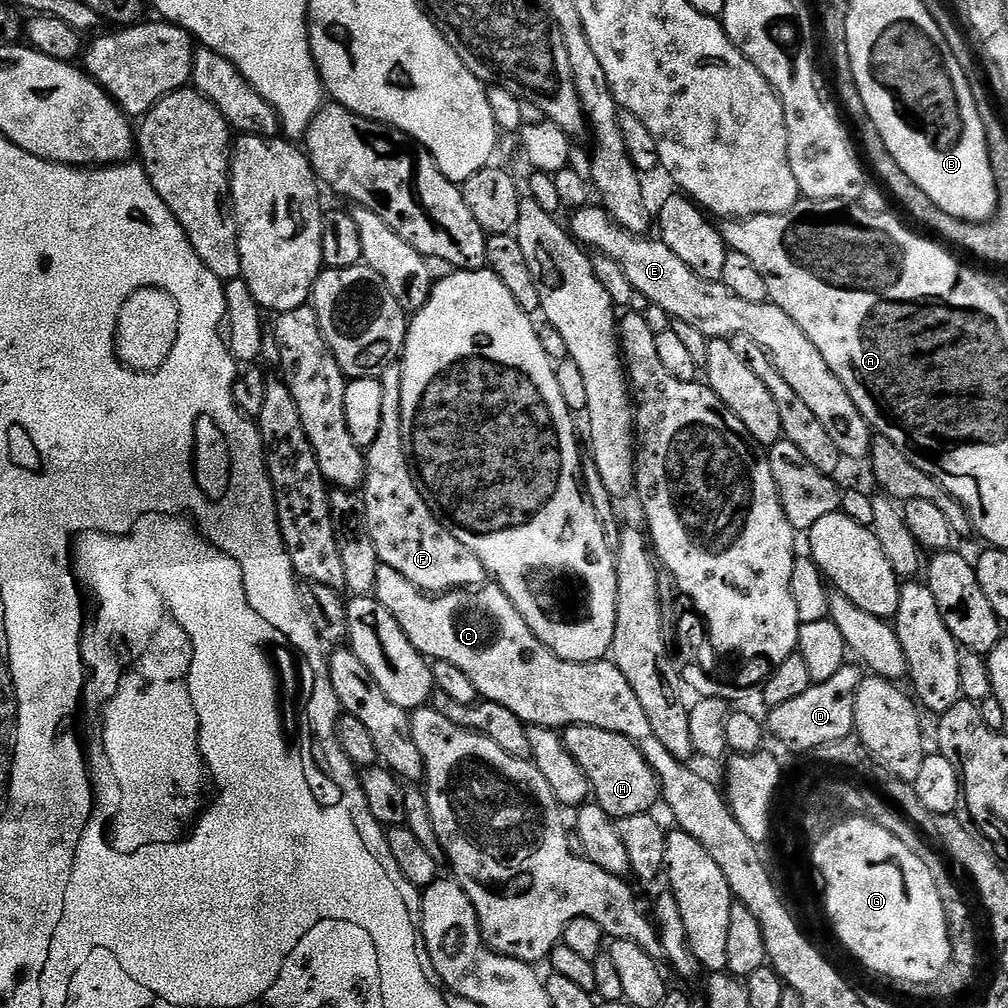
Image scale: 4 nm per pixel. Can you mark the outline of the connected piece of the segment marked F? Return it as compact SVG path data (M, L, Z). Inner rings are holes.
M389 366L383 369L379 381L382 386L382 426L378 429L378 438L374 438L374 442L366 450L362 485L362 523L368 537L374 542L376 557L387 571L389 568L392 574L406 578L406 582L410 582L425 594L475 590L489 579L488 572L474 553L466 550L466 546L462 546L462 542L458 542L458 538L454 538L454 534L450 534L450 530L444 527L443 520L425 500L408 464L408 455L402 442L402 378L399 367Z

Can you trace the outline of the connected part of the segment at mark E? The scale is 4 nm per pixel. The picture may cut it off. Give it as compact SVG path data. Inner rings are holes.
M585 206L571 213L571 235L585 249L595 250L616 262L622 268L622 274L630 278L630 286L637 297L645 296L648 304L666 310L672 320L687 322L710 338L745 336L758 342L758 346L762 346L765 354L772 359L778 374L786 378L790 390L794 390L796 397L810 406L814 418L818 418L826 434L834 438L834 446L838 446L841 457L860 460L871 453L873 429L864 421L858 406L854 406L854 398L846 394L846 386L838 382L834 370L830 370L822 354L818 354L818 346L806 338L798 322L794 322L786 310L771 302L746 302L730 294L730 290L726 290L719 280L707 280L694 274L694 270L690 270L690 266L686 266L686 262L682 262L682 258L678 258L678 254L674 254L674 250L670 250L663 240L647 240L647 235L627 232L603 207L592 207Z

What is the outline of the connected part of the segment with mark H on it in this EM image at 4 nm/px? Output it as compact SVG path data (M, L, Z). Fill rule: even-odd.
M569 724L563 729L562 741L570 758L574 760L582 770L582 774L588 779L588 787L594 797L594 803L602 806L606 814L619 822L631 816L642 816L653 811L652 807L662 800L660 791L660 779L654 774L654 770L642 754L640 747L630 738L626 738L617 732L602 730L598 726L589 724Z

